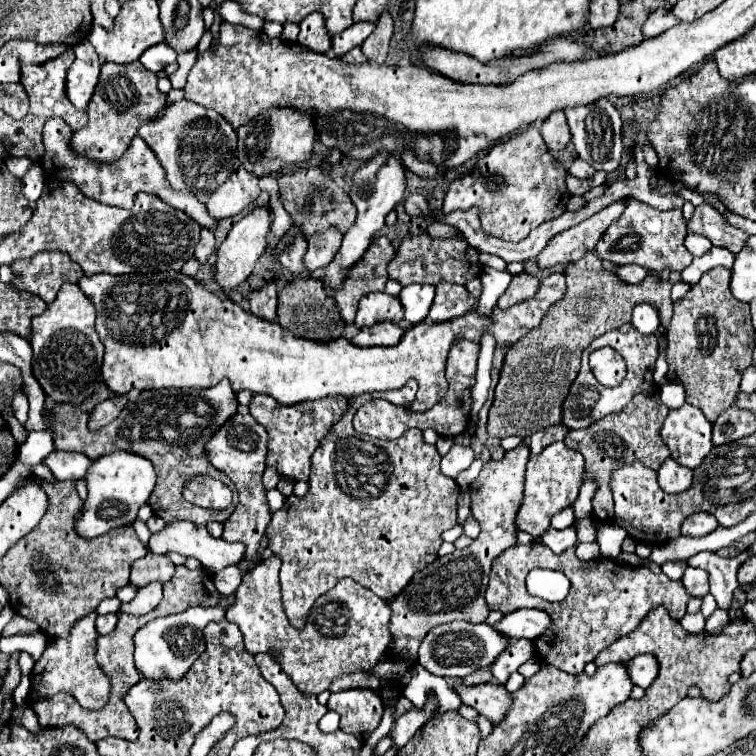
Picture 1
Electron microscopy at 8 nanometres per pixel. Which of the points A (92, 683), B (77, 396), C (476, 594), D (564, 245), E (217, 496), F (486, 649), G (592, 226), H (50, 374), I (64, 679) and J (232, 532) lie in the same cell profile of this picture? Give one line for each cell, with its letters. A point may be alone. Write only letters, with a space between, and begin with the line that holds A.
A I
B H
C
D G
E
F
J

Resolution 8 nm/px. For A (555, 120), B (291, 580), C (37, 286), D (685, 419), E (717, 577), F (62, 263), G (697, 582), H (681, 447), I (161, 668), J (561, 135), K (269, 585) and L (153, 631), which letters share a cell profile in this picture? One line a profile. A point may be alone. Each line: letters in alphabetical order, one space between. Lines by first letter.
A J
B
C F
D H
E
G
I L
K

